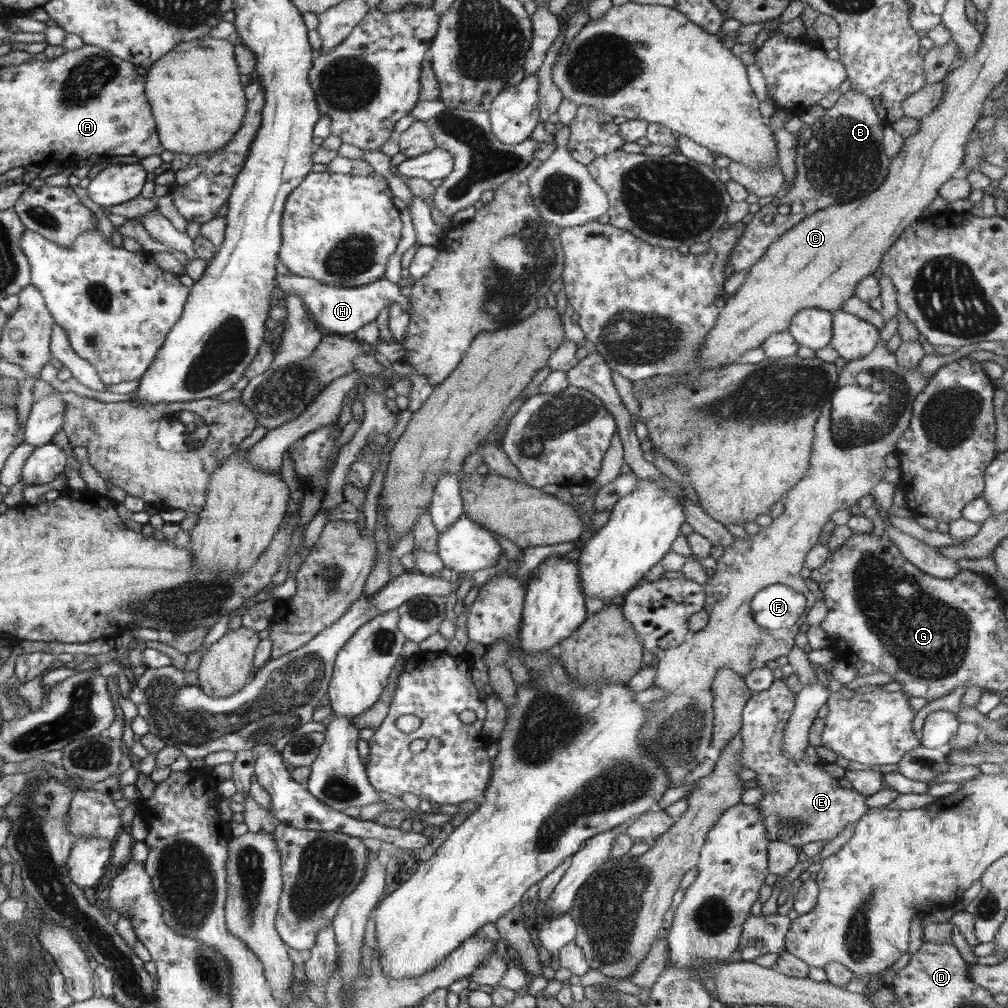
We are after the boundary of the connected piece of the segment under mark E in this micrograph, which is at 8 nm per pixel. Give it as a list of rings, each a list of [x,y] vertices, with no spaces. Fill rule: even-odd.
[[[775,680],[770,688],[763,691],[752,691],[751,697],[748,699],[742,713],[742,727],[738,738],[742,740],[741,748],[741,764],[743,768],[748,768],[752,772],[756,772],[755,778],[760,790],[764,791],[762,800],[757,802],[757,811],[764,823],[767,839],[786,841],[795,847],[802,847],[808,842],[830,842],[836,836],[840,836],[840,832],[855,824],[868,811],[866,804],[867,796],[860,794],[853,788],[843,788],[838,778],[822,769],[823,761],[818,757],[818,752],[814,746],[806,746],[805,755],[799,761],[789,761],[789,758],[783,751],[782,739],[784,739],[784,727],[788,725],[788,718],[792,714],[795,705],[795,692],[792,692],[788,685],[780,680]]]

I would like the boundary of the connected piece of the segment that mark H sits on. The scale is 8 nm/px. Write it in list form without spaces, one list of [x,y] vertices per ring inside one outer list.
[[[278,273],[278,288],[284,294],[295,294],[300,297],[310,317],[327,334],[336,333],[339,335],[356,332],[369,322],[376,321],[378,314],[388,304],[398,303],[405,311],[409,312],[408,296],[402,295],[403,285],[392,283],[389,279],[382,278],[371,282],[369,285],[353,287],[328,286],[326,283],[318,282],[313,278],[304,278],[296,275],[284,275]]]

